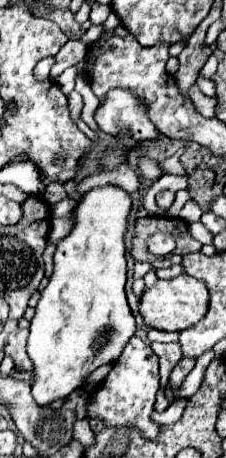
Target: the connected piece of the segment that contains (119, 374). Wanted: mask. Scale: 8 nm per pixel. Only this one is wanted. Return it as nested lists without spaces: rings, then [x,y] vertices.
[[[134,335],[124,347],[122,355],[112,365],[112,371],[90,395],[86,403],[86,415],[92,419],[100,419],[102,423],[106,423],[106,427],[128,425],[132,429],[138,429],[138,433],[146,441],[154,441],[160,435],[160,425],[152,419],[158,381],[160,381],[158,365],[160,365],[160,359],[156,359],[156,353],[152,351],[152,347],[144,339]]]

